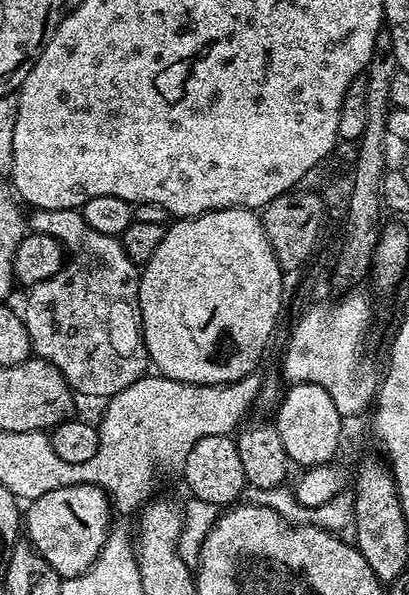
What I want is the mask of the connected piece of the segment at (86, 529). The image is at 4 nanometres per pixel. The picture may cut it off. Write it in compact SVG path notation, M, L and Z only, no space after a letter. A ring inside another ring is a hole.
M69 485L65 489L53 489L53 493L45 493L26 504L25 539L36 553L45 557L45 561L49 561L49 565L53 565L53 569L57 569L60 579L72 579L85 573L95 564L99 550L105 545L112 522L113 508L103 490L96 486Z

